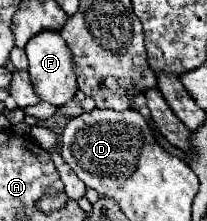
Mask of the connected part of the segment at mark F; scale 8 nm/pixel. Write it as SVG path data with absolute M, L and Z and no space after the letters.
M41 32L39 36L33 36L27 46L25 46L27 58L29 58L29 76L31 76L31 84L33 90L37 92L37 96L43 102L53 104L55 108L65 106L77 92L77 80L73 74L73 56L67 50L65 40L61 38L59 32Z

